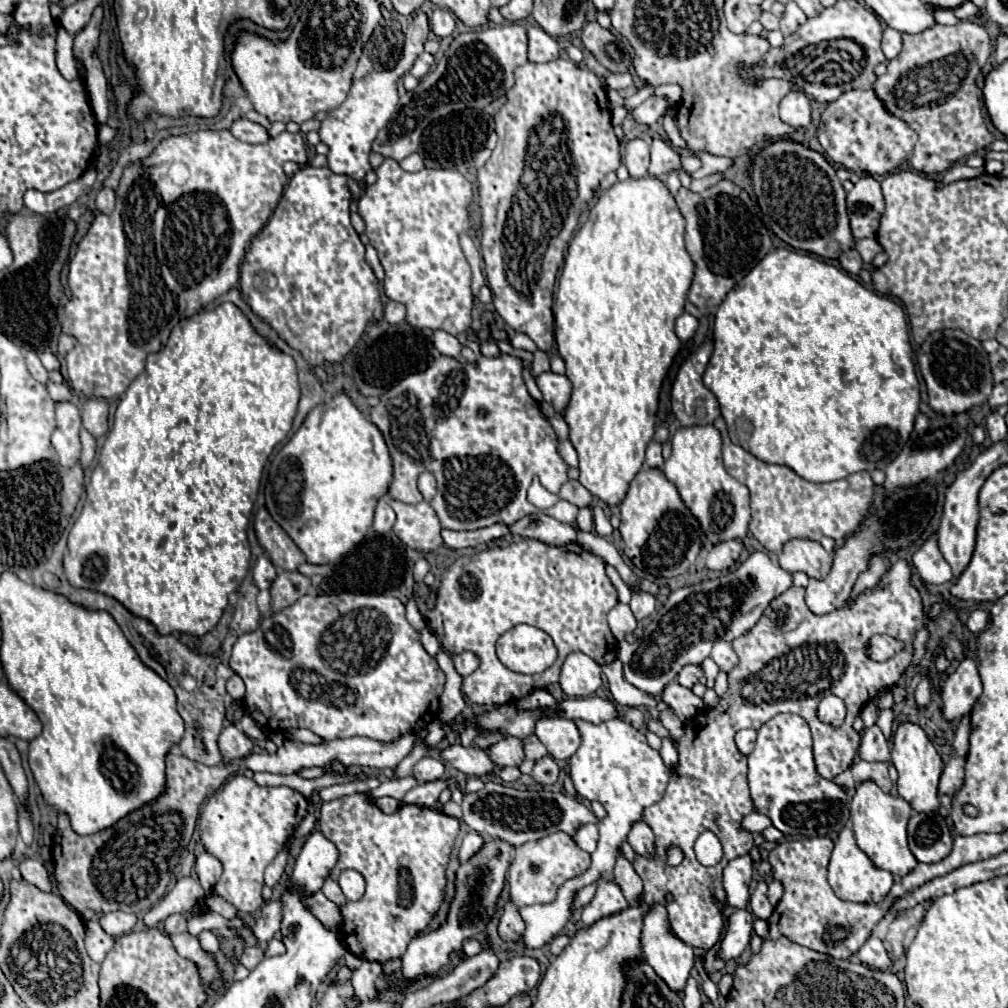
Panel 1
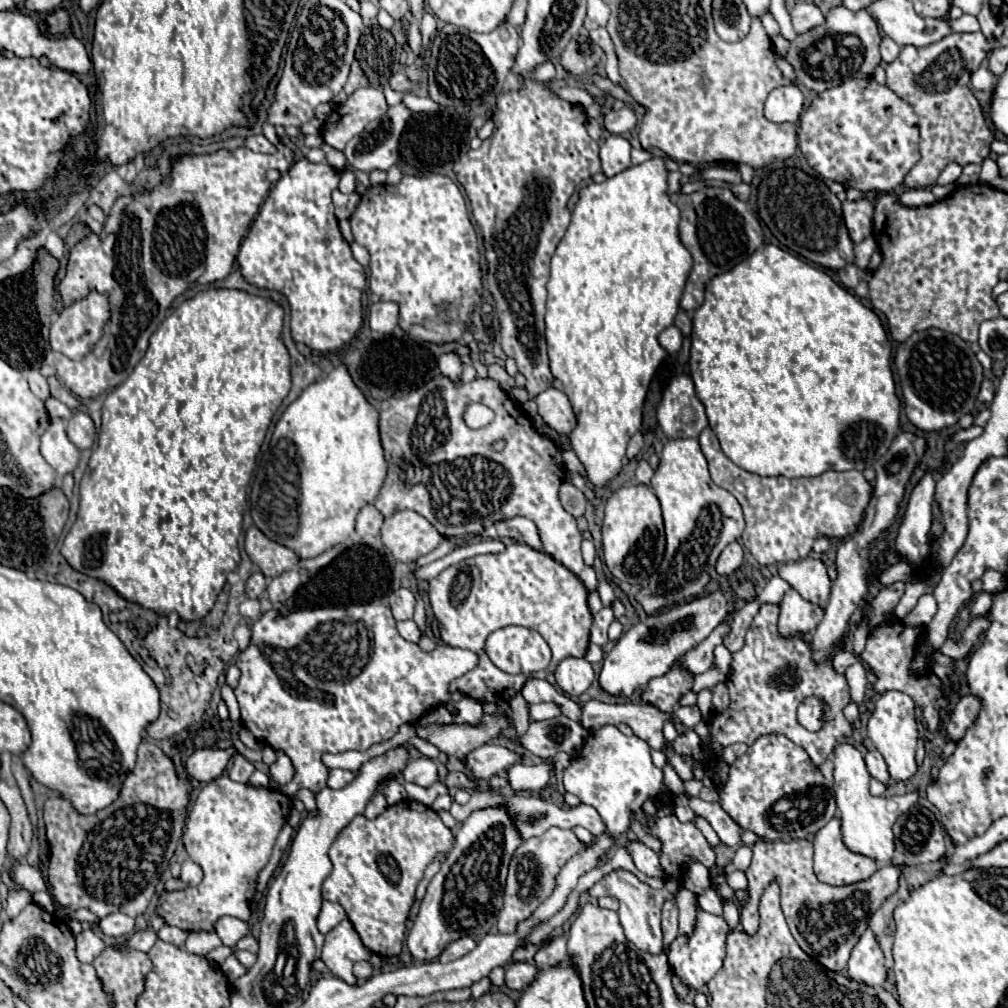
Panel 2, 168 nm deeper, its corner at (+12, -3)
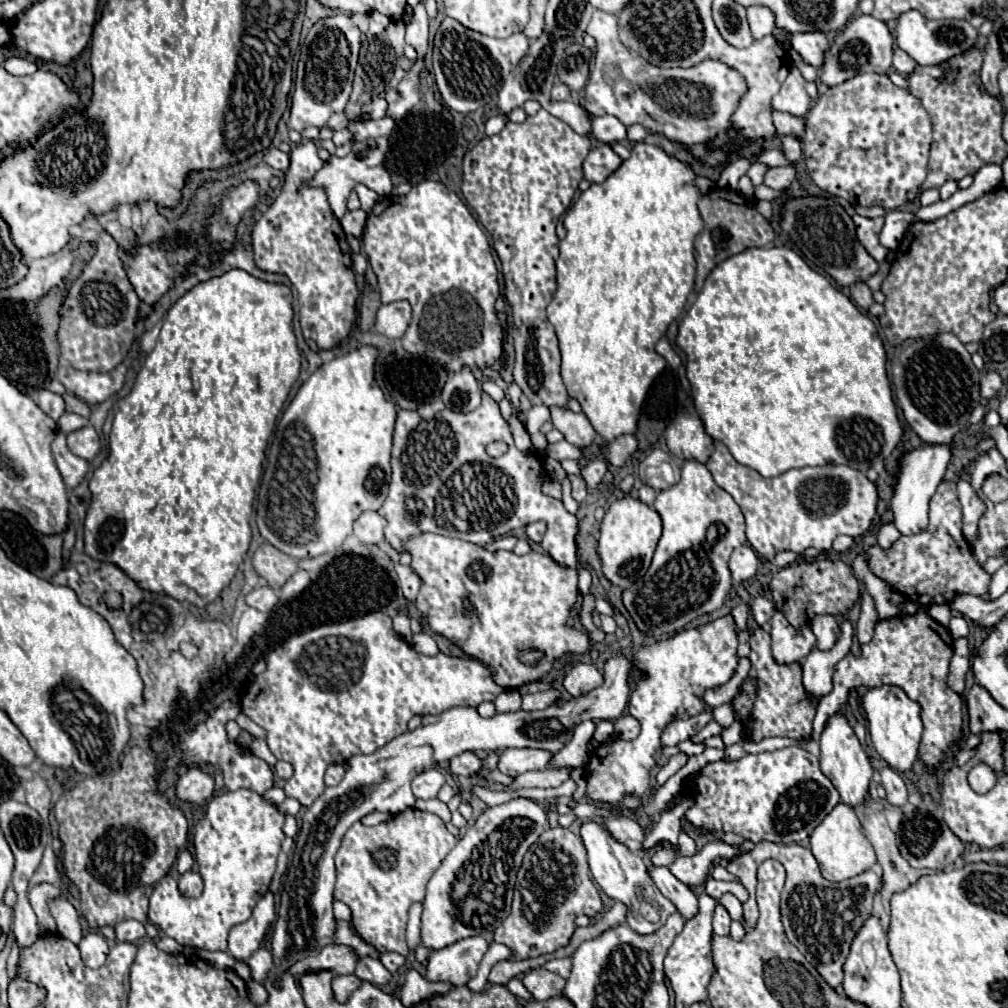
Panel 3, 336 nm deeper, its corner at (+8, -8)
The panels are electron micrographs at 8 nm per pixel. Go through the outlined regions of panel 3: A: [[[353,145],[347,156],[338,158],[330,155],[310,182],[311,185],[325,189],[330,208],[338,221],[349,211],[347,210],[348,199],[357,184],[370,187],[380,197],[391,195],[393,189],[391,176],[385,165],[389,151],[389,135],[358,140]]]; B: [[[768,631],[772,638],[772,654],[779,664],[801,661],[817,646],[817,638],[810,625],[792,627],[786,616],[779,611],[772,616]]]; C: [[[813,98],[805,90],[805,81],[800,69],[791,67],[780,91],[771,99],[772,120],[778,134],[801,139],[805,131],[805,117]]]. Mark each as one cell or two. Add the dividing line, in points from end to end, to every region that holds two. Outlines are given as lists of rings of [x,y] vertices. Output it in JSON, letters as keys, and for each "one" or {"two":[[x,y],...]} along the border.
{"A":"one","B":"one","C":{"two":[[772,111],[782,111],[804,117]]}}

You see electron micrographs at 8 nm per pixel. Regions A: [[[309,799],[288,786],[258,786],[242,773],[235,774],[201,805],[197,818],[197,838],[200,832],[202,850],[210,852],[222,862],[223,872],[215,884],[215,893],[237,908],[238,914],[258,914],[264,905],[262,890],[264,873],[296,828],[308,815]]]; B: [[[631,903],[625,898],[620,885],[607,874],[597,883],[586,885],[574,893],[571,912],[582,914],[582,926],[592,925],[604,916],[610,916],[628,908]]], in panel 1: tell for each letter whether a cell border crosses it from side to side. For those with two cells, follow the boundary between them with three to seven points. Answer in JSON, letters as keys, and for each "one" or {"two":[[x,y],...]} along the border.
{"A":"one","B":{"two":[[597,883],[590,901],[579,912]]}}

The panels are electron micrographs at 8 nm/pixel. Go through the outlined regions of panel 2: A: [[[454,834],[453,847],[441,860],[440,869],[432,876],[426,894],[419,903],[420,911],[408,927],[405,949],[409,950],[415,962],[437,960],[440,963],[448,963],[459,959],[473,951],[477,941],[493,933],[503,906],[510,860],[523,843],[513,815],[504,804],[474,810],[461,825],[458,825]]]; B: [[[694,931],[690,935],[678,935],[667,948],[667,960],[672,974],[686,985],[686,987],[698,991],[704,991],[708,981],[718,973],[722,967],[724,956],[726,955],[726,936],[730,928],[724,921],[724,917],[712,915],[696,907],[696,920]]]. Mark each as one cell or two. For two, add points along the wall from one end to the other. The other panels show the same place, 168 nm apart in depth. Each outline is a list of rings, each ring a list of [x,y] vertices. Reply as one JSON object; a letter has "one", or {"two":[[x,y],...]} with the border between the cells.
{"A":{"two":[[476,941],[468,934],[460,936],[452,940],[439,953],[437,959]]},"B":"one"}

